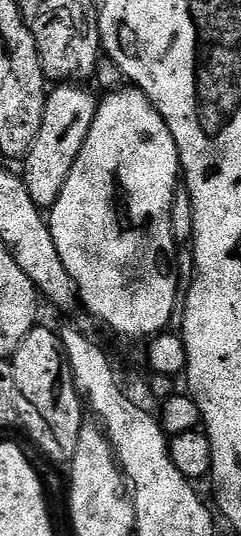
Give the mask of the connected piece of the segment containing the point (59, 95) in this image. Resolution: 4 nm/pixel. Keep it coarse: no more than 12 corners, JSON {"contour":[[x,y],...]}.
{"contour":[[48,91],[23,159],[33,203],[52,208],[85,143],[98,95]]}

